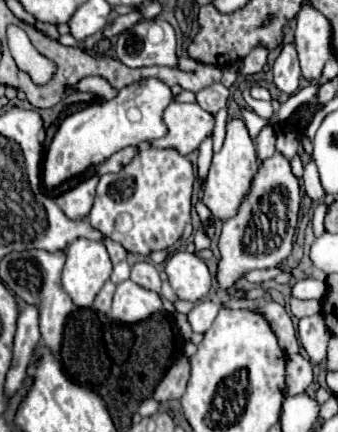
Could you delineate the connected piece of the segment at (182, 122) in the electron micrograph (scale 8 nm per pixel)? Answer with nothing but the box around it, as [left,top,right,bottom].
[151,101,215,155]

